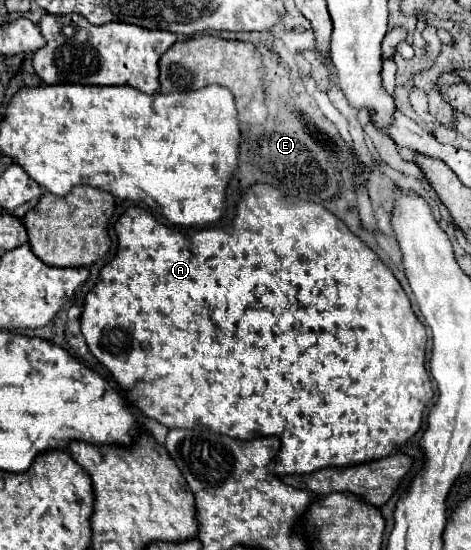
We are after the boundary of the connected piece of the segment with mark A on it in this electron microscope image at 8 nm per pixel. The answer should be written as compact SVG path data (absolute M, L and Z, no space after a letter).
M254 184L242 194L236 216L228 226L180 232L180 228L160 224L144 208L130 206L114 224L114 232L118 236L116 256L100 270L100 282L86 294L80 326L90 352L110 370L128 402L136 404L146 416L168 428L196 428L202 424L232 438L278 436L282 442L278 460L268 465L274 474L310 474L326 466L340 468L378 460L396 452L420 430L424 406L434 396L424 356L426 330L418 322L406 292L386 264L354 236L340 218L320 204L282 196L280 192L276 194L276 188L270 184Z

